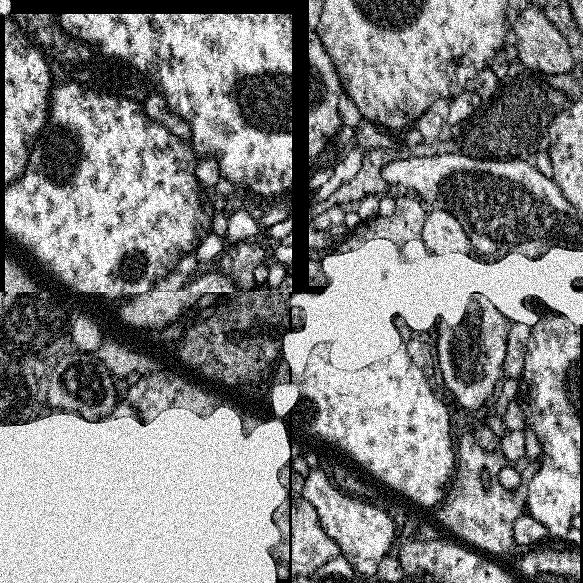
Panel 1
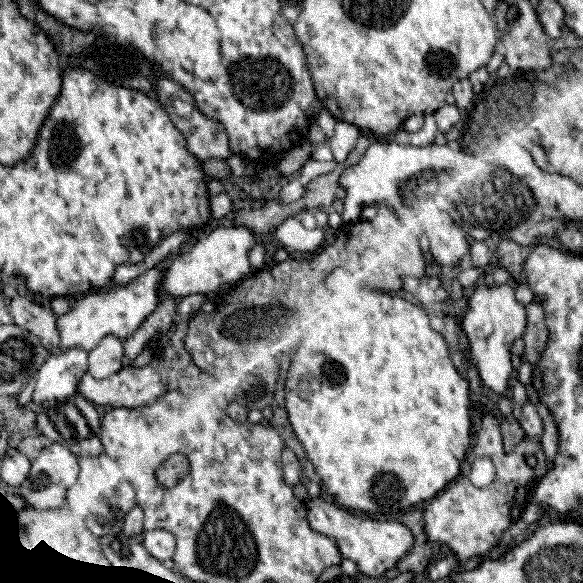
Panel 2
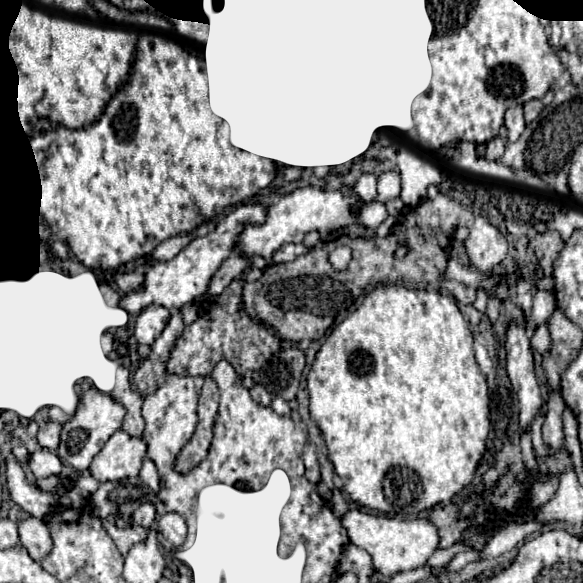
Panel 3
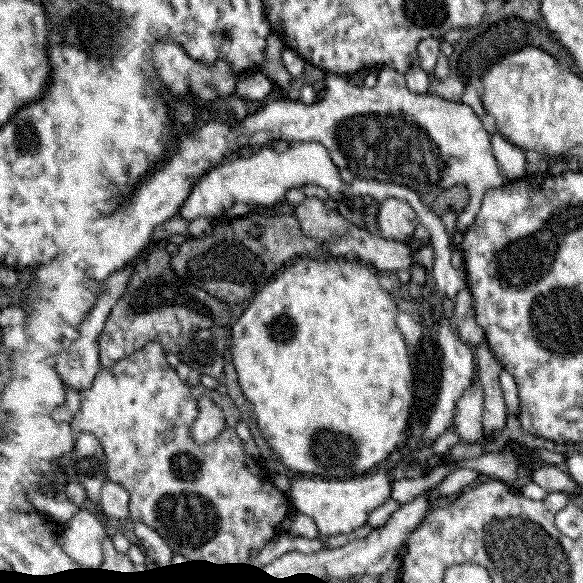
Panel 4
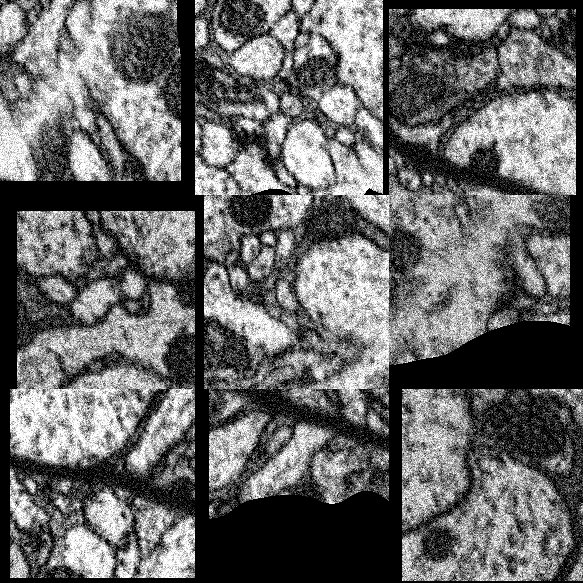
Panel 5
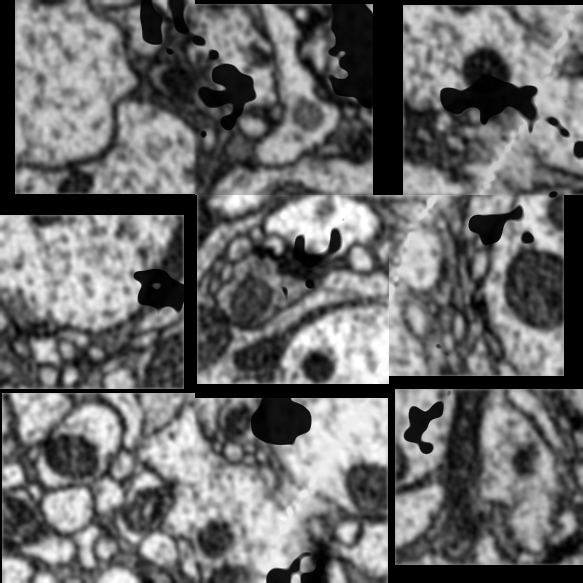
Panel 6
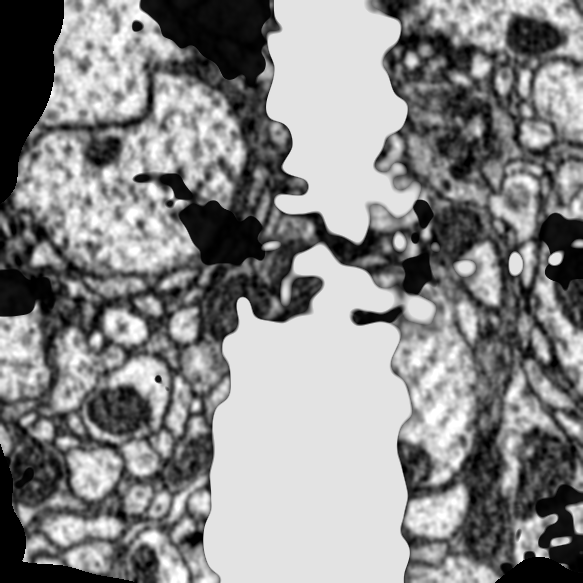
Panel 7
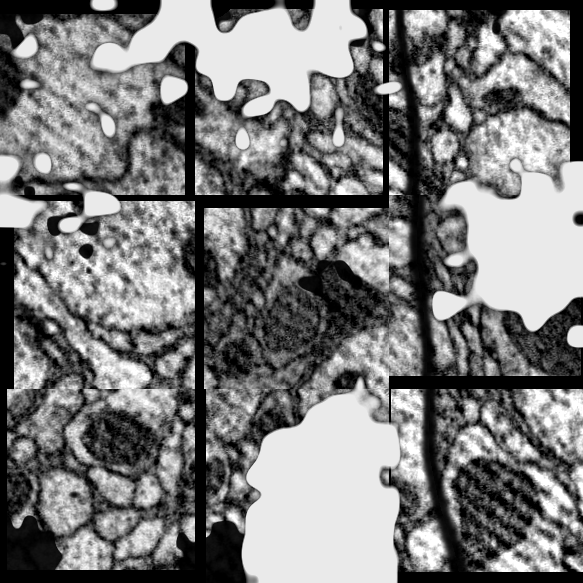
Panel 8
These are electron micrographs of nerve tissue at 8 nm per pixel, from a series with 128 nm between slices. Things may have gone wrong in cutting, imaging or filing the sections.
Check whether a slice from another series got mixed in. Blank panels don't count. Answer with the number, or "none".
none

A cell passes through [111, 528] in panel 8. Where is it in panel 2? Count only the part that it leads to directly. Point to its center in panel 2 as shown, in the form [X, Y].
[135, 523]

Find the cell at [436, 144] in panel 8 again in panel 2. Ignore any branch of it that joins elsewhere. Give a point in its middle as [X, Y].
[463, 91]

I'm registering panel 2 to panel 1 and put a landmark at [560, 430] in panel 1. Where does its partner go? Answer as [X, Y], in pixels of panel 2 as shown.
[578, 413]

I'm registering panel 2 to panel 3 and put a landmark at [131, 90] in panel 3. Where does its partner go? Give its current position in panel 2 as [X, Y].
[66, 130]

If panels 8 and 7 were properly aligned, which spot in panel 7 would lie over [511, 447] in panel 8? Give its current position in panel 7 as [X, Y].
[555, 405]

